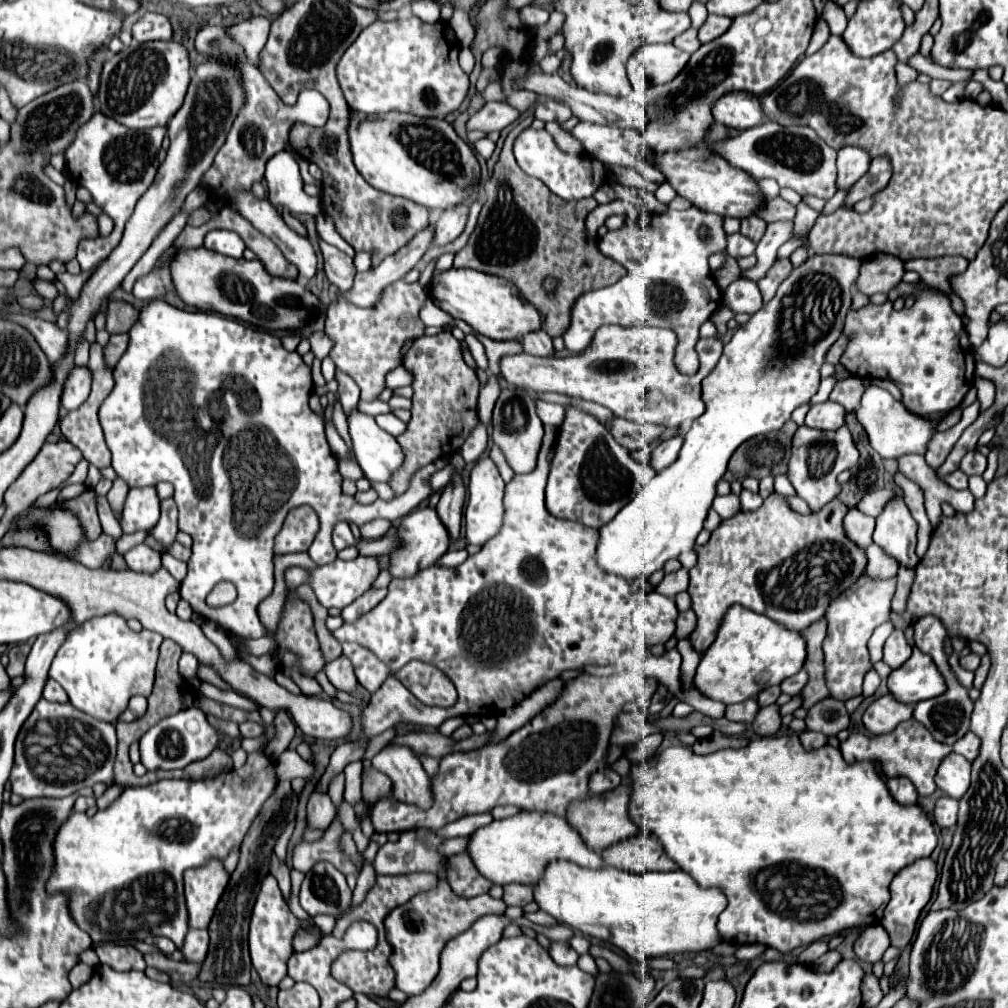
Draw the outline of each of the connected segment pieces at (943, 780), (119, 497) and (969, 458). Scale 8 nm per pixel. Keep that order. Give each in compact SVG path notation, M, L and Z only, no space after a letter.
M950 753L940 763L940 769L936 771L936 787L944 791L948 797L960 799L970 785L970 761L966 761L962 755Z
M116 477L112 489L108 491L108 503L110 503L112 511L122 511L122 505L124 505L126 493L128 493L128 483L126 483L124 479Z
M972 449L972 451L968 451L968 453L964 455L960 469L962 469L966 475L982 475L982 473L986 471L986 465L988 465L986 455L982 455L978 449Z

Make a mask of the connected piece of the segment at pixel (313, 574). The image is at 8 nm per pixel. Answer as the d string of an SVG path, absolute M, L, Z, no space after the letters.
M356 557L352 561L342 561L336 559L334 563L316 567L316 569L304 569L304 567L288 567L284 571L284 579L286 579L286 587L292 591L300 585L310 585L312 591L316 593L320 605L324 605L326 609L330 607L338 607L344 609L346 605L350 605L354 599L358 599L362 593L366 593L372 585L372 581L378 575L378 561L374 557Z

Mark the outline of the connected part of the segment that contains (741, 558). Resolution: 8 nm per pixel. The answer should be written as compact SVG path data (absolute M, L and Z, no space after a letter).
M772 493L764 505L756 511L740 511L736 517L724 519L714 531L710 541L704 547L698 547L698 563L690 569L690 587L692 611L698 617L698 625L690 635L690 643L698 653L704 653L716 637L716 625L720 623L724 611L740 603L746 609L764 613L772 621L784 623L786 629L804 631L808 625L824 617L824 611L832 597L850 587L866 567L864 551L860 551L850 539L846 539L842 529L842 517L848 513L848 507L834 499L822 507L820 513L798 515L786 503L782 495Z

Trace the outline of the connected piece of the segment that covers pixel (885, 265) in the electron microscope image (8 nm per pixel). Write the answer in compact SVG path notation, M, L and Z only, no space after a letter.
M878 253L862 261L860 275L854 287L868 297L876 293L888 293L894 285L902 281L904 273L906 273L904 263L898 257Z

